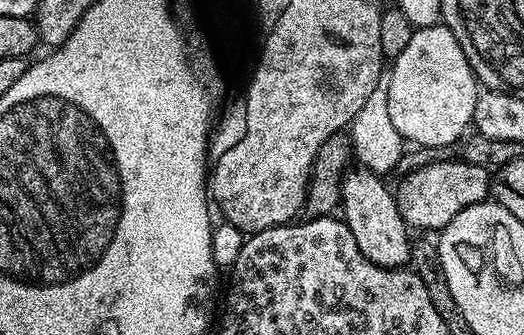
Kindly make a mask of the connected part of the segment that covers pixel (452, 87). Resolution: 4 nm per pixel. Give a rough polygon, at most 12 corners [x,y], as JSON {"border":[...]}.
{"border":[[415,28],[391,62],[390,121],[441,150],[471,126],[480,85],[458,39]]}

